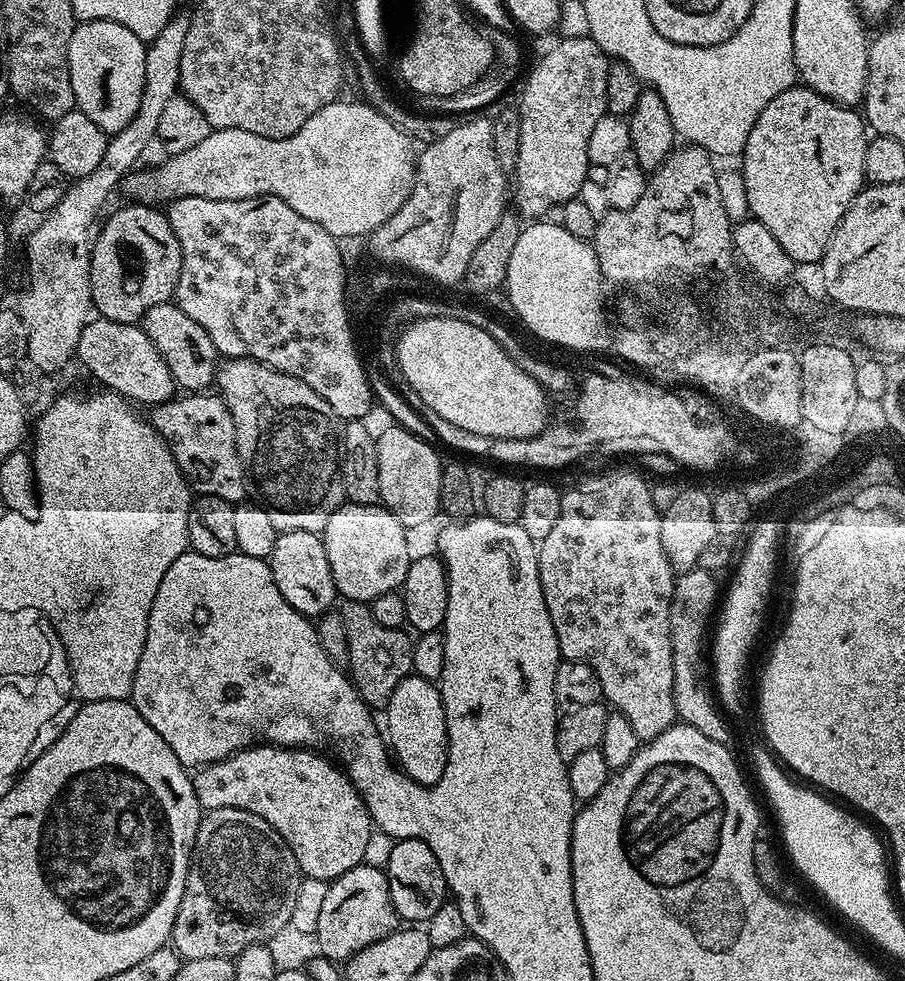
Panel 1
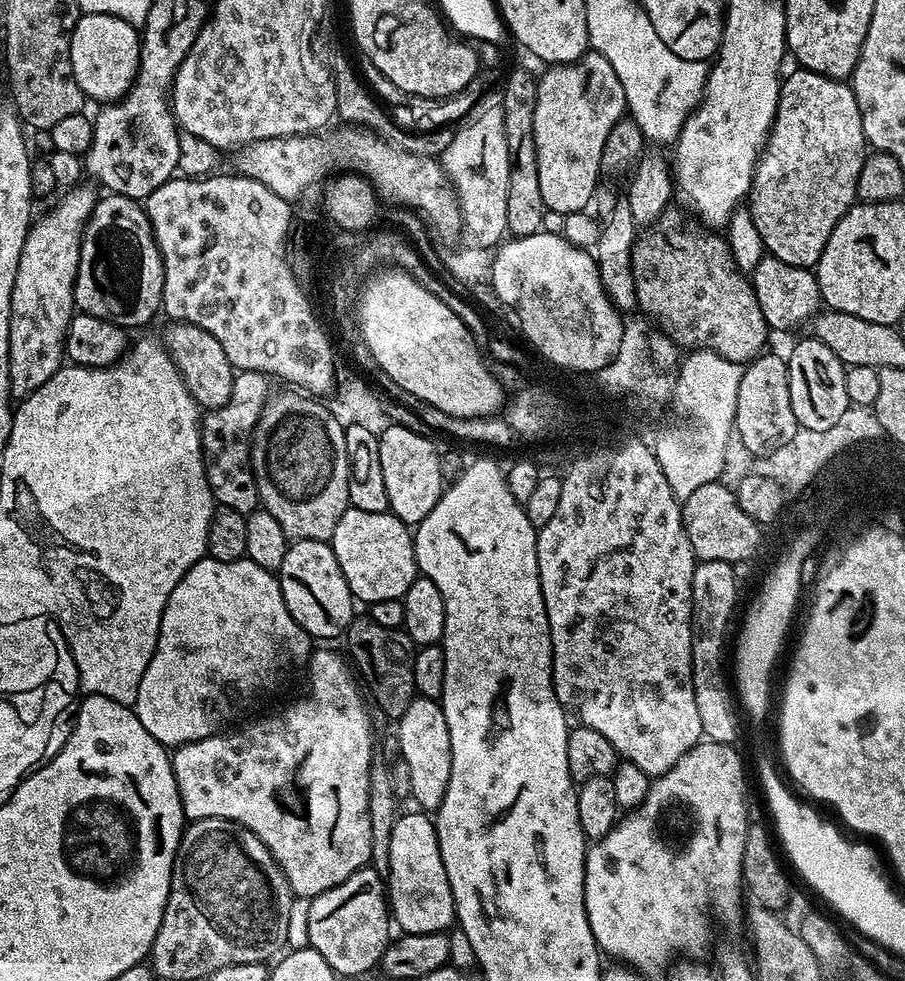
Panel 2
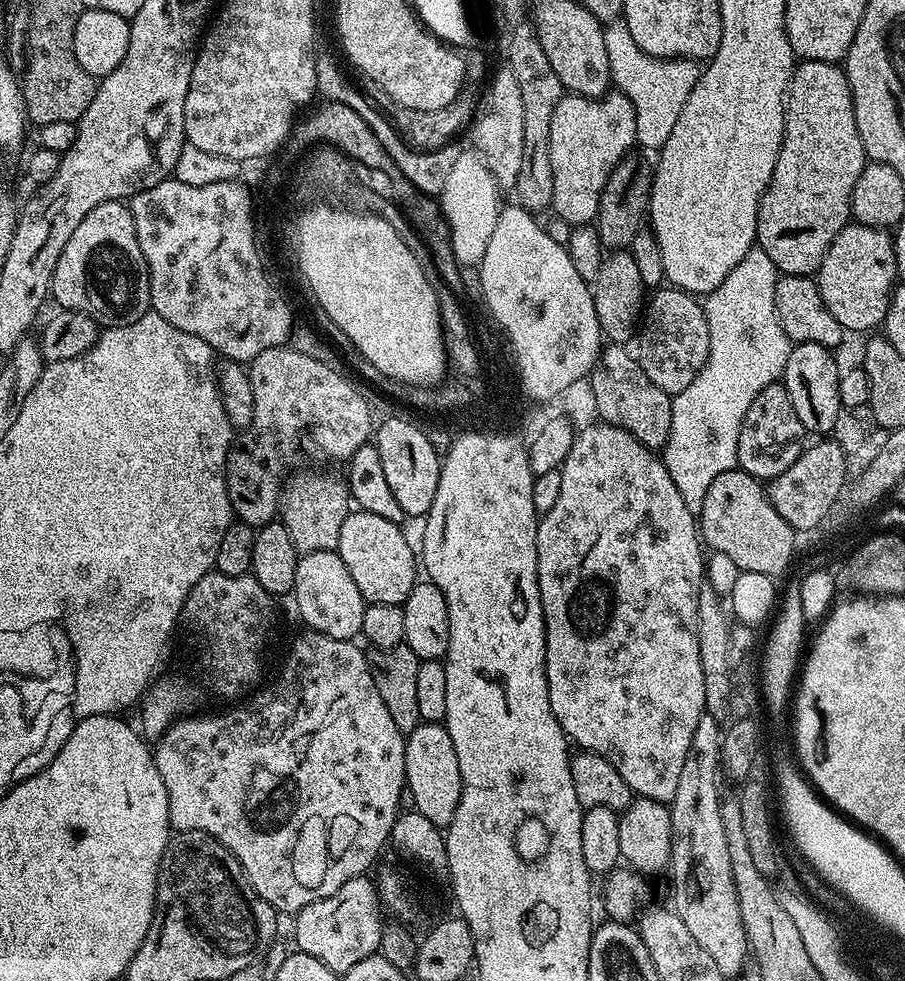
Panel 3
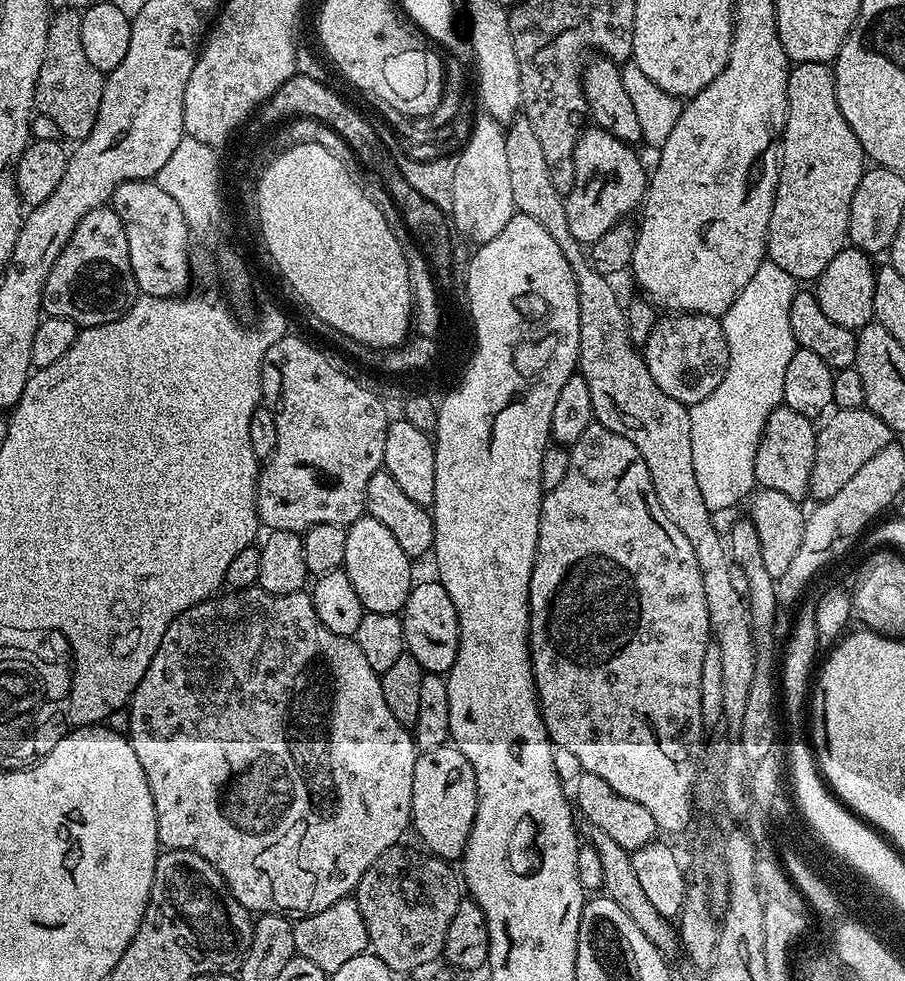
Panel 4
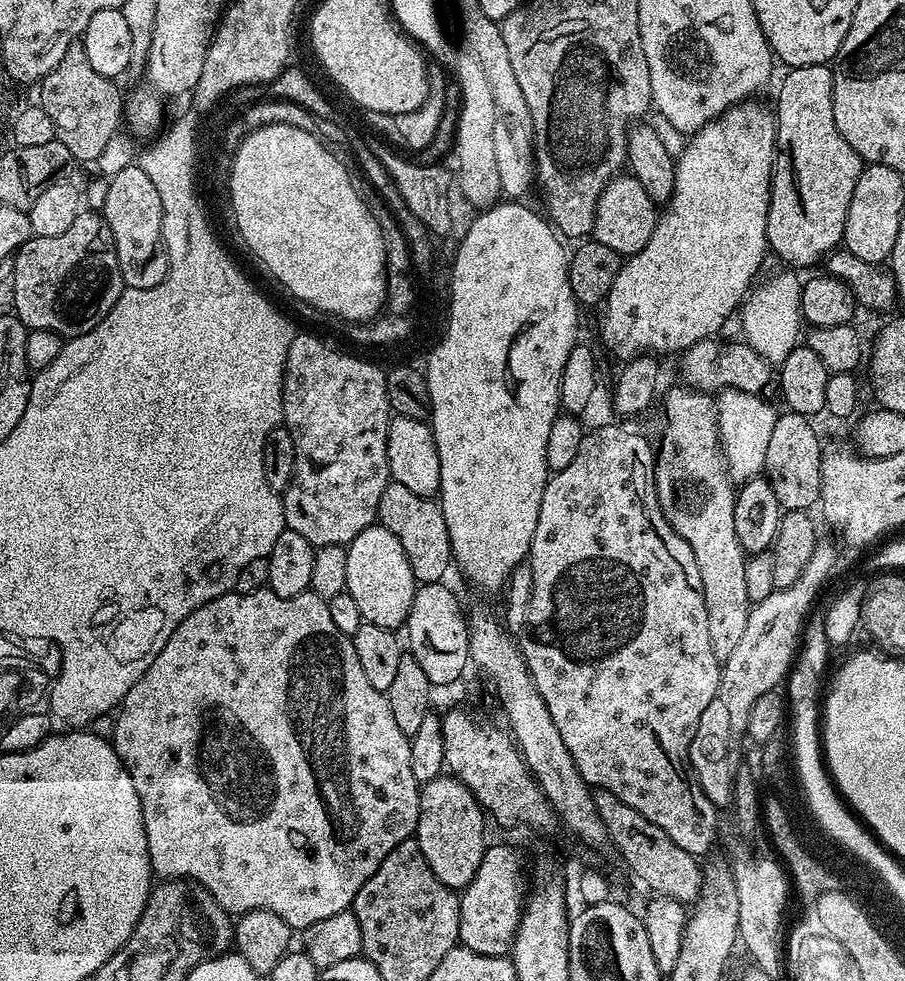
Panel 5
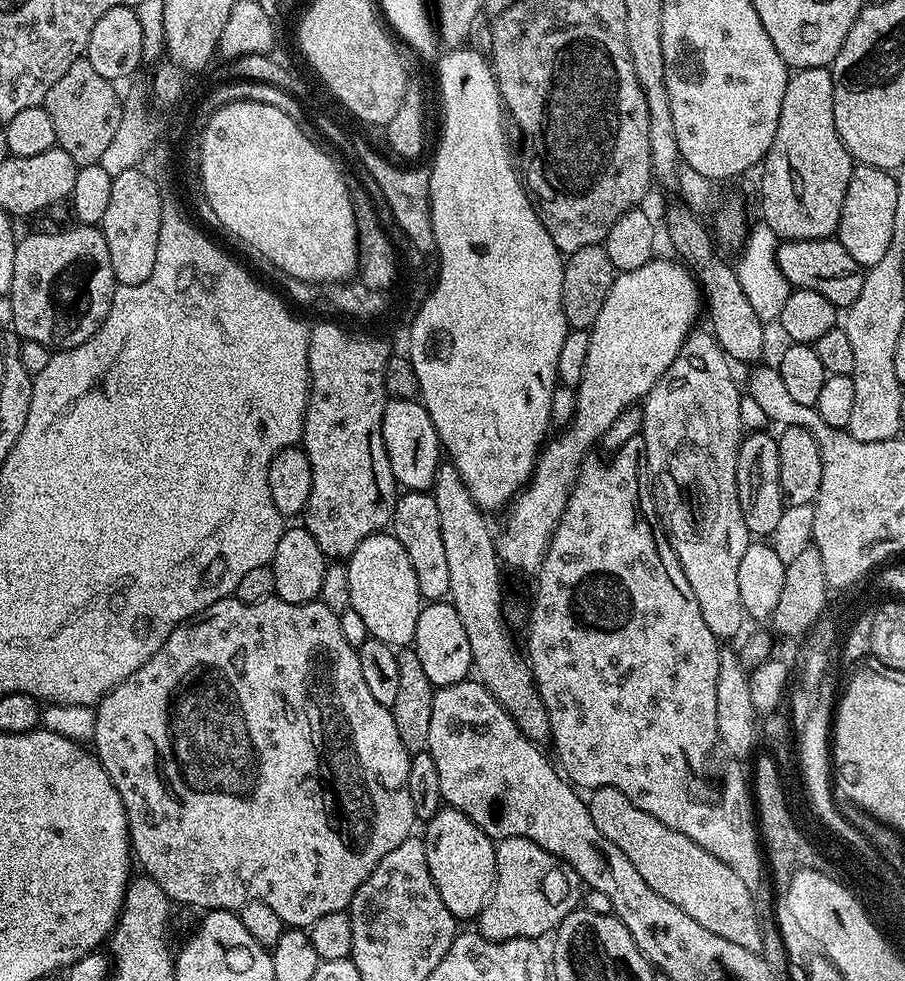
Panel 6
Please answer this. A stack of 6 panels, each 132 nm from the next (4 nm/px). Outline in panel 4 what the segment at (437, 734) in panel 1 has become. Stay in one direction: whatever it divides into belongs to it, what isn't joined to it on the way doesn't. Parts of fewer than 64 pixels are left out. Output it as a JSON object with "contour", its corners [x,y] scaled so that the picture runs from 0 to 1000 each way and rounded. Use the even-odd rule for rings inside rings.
{"contour":[[[498,757],[484,760],[480,765],[471,765],[461,770],[457,777],[457,809],[455,810],[455,839],[464,851],[463,859],[477,872],[488,877],[504,879],[512,874],[513,863],[519,854],[519,846],[524,842],[524,830],[528,826],[528,801],[524,793],[524,781]]]}

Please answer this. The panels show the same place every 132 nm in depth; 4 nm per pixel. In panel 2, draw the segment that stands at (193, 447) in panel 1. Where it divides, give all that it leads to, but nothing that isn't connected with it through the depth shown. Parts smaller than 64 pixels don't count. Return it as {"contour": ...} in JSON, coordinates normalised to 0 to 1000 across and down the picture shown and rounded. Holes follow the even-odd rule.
{"contour":[[[262,378],[256,385],[256,404],[250,414],[224,421],[221,445],[225,456],[225,474],[240,515],[267,523],[284,521],[283,488],[278,482],[278,439],[298,403],[297,384],[291,379]]]}

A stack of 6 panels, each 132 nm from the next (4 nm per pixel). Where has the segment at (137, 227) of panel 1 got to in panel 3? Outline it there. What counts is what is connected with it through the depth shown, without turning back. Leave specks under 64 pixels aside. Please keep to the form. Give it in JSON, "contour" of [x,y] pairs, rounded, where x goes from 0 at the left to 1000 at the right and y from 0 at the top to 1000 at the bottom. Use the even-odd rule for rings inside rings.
{"contour":[[[113,206],[86,226],[86,234],[77,239],[77,247],[73,247],[60,271],[55,302],[66,309],[67,315],[105,323],[115,334],[152,328],[157,320],[166,317],[164,272],[161,263],[157,263],[157,251],[152,251],[146,213],[140,207]]]}

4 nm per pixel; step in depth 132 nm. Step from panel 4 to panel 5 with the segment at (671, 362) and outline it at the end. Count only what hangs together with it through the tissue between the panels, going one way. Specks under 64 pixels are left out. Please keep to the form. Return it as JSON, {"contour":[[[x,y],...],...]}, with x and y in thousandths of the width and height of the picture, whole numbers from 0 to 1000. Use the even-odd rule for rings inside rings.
{"contour":[[[783,345],[776,349],[767,349],[754,360],[750,360],[752,388],[764,394],[783,402],[794,401],[801,396],[814,396],[821,400],[843,401],[849,390],[854,390],[855,375],[843,367],[824,349],[803,351],[797,345]]]}

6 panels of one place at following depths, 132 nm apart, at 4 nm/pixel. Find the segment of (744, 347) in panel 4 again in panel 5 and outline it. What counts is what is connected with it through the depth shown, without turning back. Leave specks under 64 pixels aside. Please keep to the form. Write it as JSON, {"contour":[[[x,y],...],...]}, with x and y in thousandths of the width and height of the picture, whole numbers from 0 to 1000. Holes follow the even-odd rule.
{"contour":[[[866,275],[859,281],[850,283],[845,290],[832,293],[828,297],[820,313],[815,318],[818,334],[822,337],[821,346],[843,367],[854,373],[860,373],[885,350],[886,323],[886,285],[878,276]],[[801,396],[790,405],[796,439],[796,461],[804,475],[810,490],[823,491],[839,486],[846,471],[846,458],[855,439],[860,416],[844,409],[843,403],[821,400],[814,396]]]}

